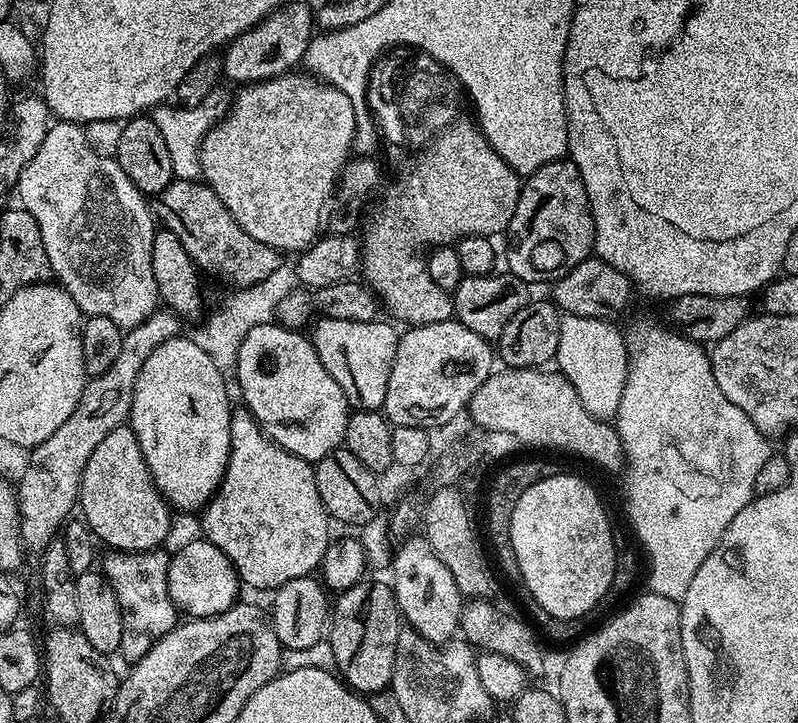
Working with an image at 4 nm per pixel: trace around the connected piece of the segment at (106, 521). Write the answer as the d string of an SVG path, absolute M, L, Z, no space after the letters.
M131 427L110 430L94 446L94 454L90 454L82 474L78 512L97 541L109 544L107 547L113 552L150 552L163 545L160 543L172 528L174 512L156 488Z

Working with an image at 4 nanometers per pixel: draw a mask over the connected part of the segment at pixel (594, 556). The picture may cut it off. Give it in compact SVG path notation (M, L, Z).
M560 476L542 478L534 482L518 498L508 531L512 539L512 549L518 562L518 570L524 579L523 587L527 595L533 596L550 614L559 620L579 621L613 587L612 579L616 573L618 557L616 544L612 541L612 524L608 512L600 501L600 496L580 476Z

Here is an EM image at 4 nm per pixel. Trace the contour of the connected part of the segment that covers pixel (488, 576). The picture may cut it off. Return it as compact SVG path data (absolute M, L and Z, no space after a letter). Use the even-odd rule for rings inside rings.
M440 488L428 500L424 508L424 528L422 535L434 546L434 554L446 564L458 584L458 590L468 600L491 601L496 592L496 580L484 553L485 541L482 532L472 521L472 512L464 501L464 496L456 488Z

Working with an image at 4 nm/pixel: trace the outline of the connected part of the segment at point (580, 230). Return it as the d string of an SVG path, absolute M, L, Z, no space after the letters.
M565 158L546 162L520 185L518 206L514 206L514 218L508 223L512 236L512 249L508 252L507 271L529 286L543 280L555 282L574 270L578 262L593 255L596 246L596 227L592 207L578 174L578 166Z

